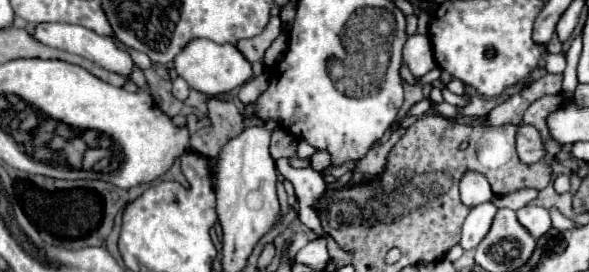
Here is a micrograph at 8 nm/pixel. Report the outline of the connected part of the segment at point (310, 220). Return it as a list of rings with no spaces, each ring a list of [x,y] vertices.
[[[278,159],[276,161],[276,167],[278,171],[288,179],[292,181],[294,189],[296,189],[296,197],[298,197],[298,205],[300,205],[300,221],[310,227],[312,231],[316,231],[318,237],[324,235],[322,227],[320,227],[320,217],[316,213],[316,201],[324,195],[326,191],[326,183],[324,179],[320,177],[320,173],[312,171],[310,167],[306,169],[294,169],[286,159]]]

